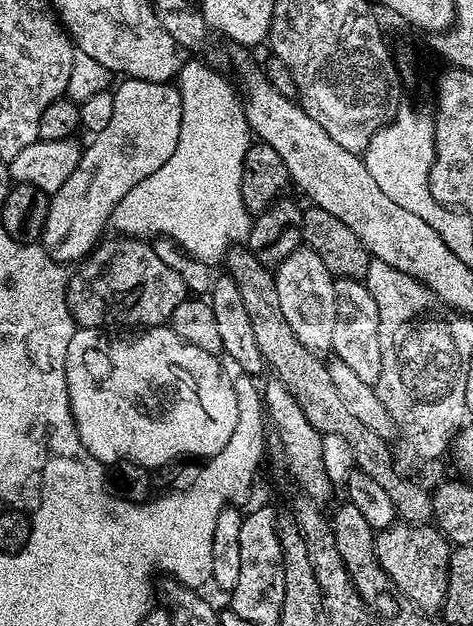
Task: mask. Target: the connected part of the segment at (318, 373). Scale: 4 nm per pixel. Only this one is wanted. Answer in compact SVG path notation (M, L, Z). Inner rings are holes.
M236 248L230 251L224 259L224 264L227 264L227 273L236 280L240 296L243 297L244 308L247 309L252 332L255 333L256 344L259 345L263 363L269 369L270 367L274 369L273 377L277 381L282 382L284 388L288 388L288 392L292 392L296 404L300 404L300 408L304 408L304 416L308 416L308 422L312 424L312 428L316 428L321 435L331 434L332 436L342 437L348 444L348 448L352 448L355 467L364 471L368 476L372 476L372 480L378 481L384 488L384 492L388 492L388 497L392 499L392 504L396 508L398 518L401 521L410 522L413 526L429 523L434 516L434 499L431 491L429 489L425 490L420 483L413 482L410 478L405 478L394 467L394 454L390 451L391 443L385 438L376 436L376 432L372 432L372 428L364 428L364 424L360 424L360 420L356 420L356 416L352 416L352 411L345 406L344 399L337 394L336 384L332 384L329 365L319 355L313 354L310 350L304 348L300 340L296 340L295 333L292 332L292 328L288 325L288 320L284 317L284 312L281 311L280 296L277 295L271 269L260 264L260 260L248 248Z

